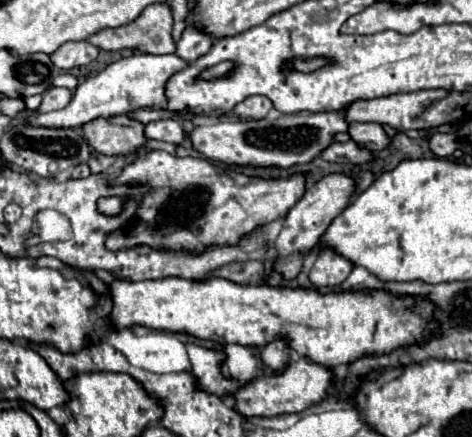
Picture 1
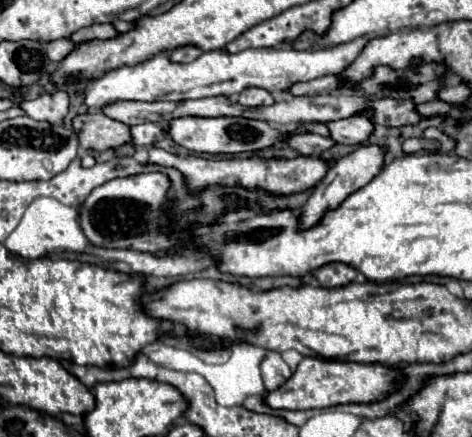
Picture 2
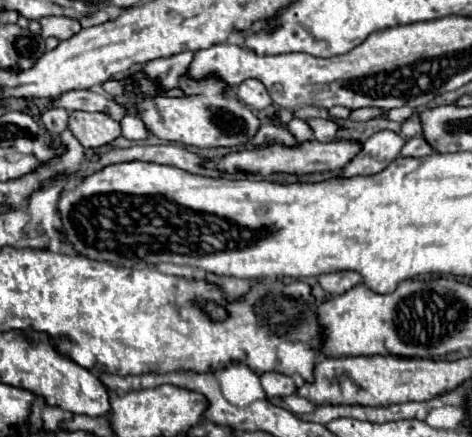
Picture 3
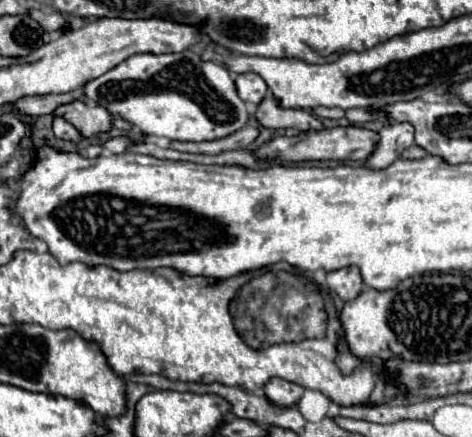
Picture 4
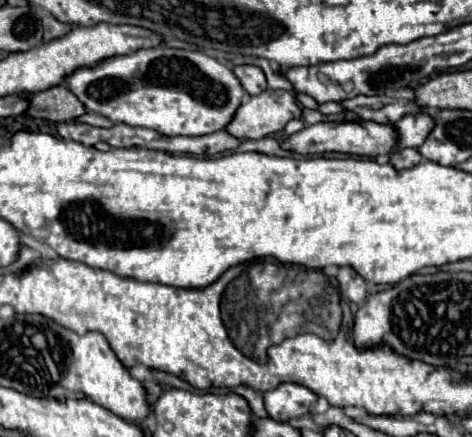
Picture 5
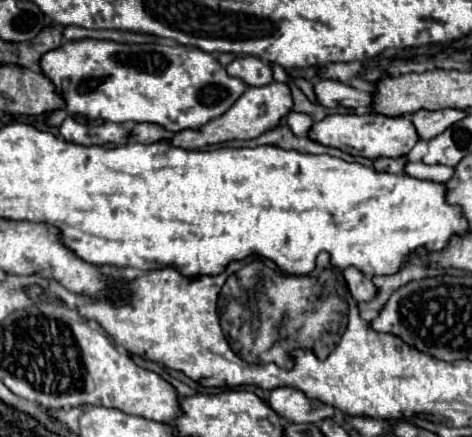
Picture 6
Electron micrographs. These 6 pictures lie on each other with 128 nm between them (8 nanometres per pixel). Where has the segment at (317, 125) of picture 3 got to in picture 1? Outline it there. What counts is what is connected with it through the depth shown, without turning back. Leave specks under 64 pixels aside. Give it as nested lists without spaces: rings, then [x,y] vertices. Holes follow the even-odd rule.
[[[352,122],[348,128],[348,134],[352,136],[352,140],[372,152],[380,152],[390,148],[392,140],[390,136],[384,132],[384,128],[380,124],[360,124],[360,122]]]

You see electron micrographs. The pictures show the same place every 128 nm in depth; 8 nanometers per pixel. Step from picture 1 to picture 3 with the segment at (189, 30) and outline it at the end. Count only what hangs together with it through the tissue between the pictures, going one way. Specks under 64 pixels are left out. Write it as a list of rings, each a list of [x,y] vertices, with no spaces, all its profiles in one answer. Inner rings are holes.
[[[182,52],[182,54],[174,54],[168,58],[160,58],[160,60],[152,60],[146,66],[142,66],[142,70],[158,80],[166,90],[180,86],[184,90],[186,96],[182,98],[152,98],[152,100],[144,100],[140,96],[132,96],[128,92],[124,92],[124,82],[116,82],[116,80],[108,80],[102,88],[114,96],[114,100],[130,110],[134,110],[144,124],[148,126],[148,130],[152,134],[156,134],[162,140],[168,142],[180,142],[186,146],[196,146],[196,148],[218,148],[218,146],[242,146],[248,140],[252,140],[252,136],[256,136],[258,128],[260,128],[260,118],[244,104],[240,104],[238,100],[228,100],[226,98],[226,86],[216,80],[216,78],[208,78],[202,82],[194,82],[190,80],[186,74],[188,64],[192,62],[192,52]]]

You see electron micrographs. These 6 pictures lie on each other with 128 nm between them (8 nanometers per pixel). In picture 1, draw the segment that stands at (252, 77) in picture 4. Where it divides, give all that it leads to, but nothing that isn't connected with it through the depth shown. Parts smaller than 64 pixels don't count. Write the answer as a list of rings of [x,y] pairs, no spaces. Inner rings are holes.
[[[250,96],[234,108],[234,116],[240,120],[262,120],[272,110],[272,102],[266,96]]]

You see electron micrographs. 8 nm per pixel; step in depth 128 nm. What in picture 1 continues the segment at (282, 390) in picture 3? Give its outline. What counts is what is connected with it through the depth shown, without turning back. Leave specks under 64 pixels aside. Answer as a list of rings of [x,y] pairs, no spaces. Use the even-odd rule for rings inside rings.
[[[278,338],[272,344],[266,344],[262,348],[264,366],[272,368],[274,372],[280,372],[286,366],[286,362],[288,362],[288,348],[290,348],[290,344],[284,338]]]

